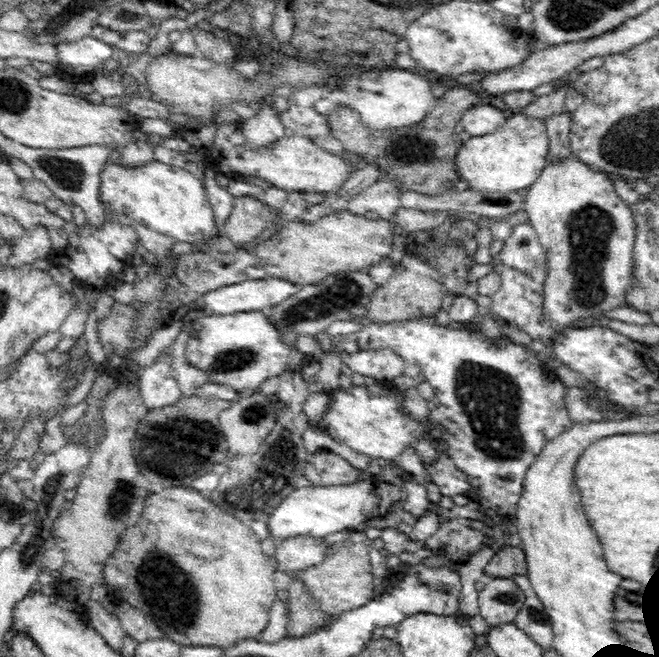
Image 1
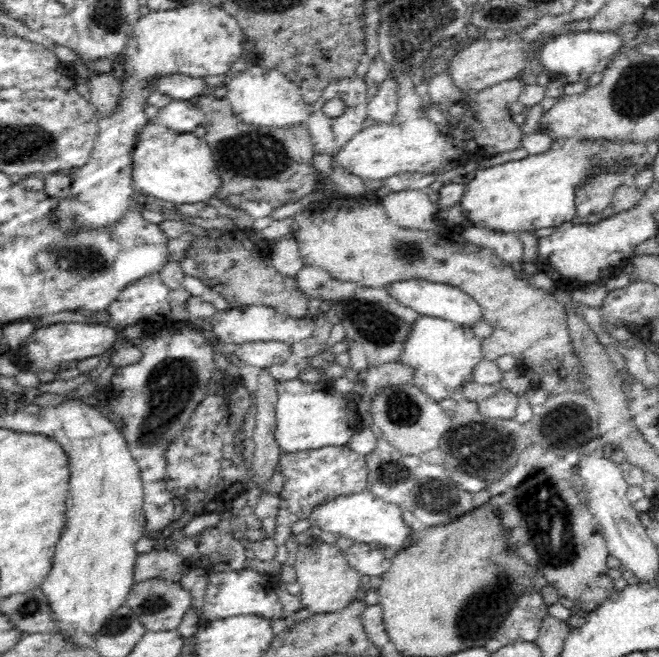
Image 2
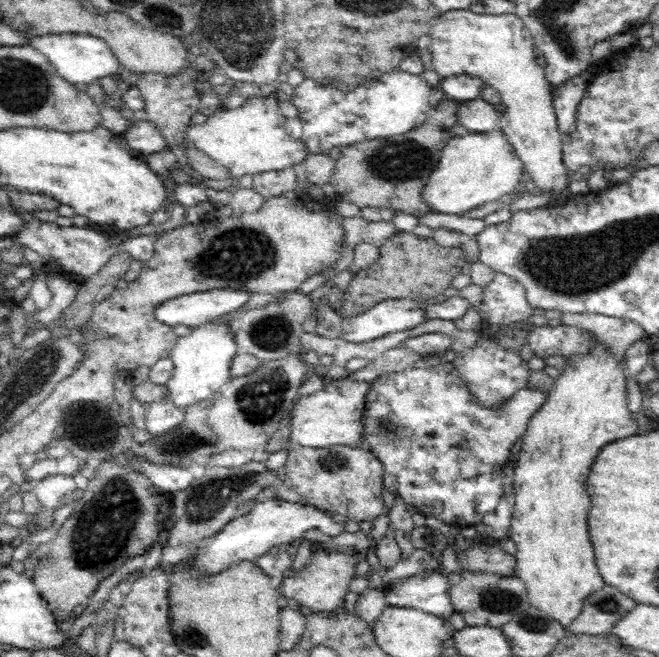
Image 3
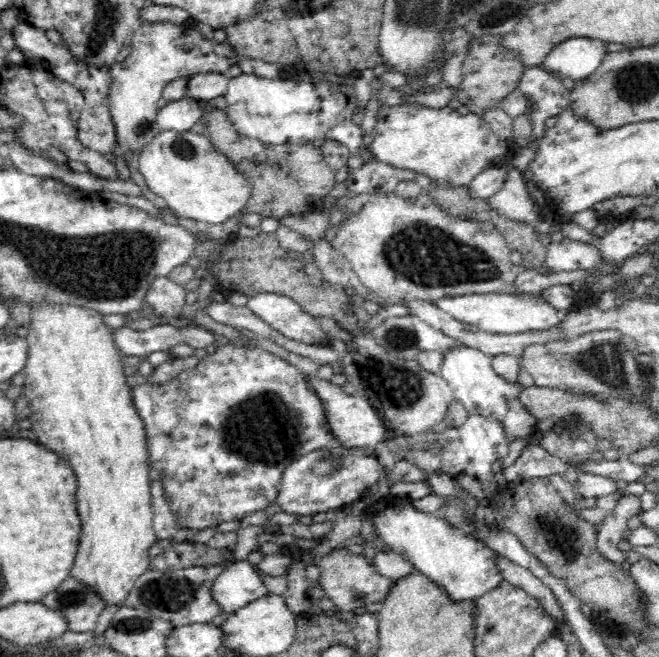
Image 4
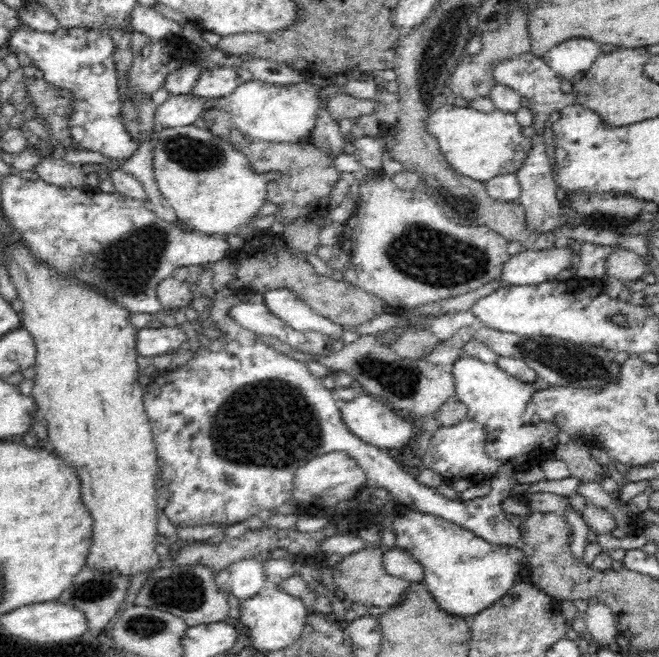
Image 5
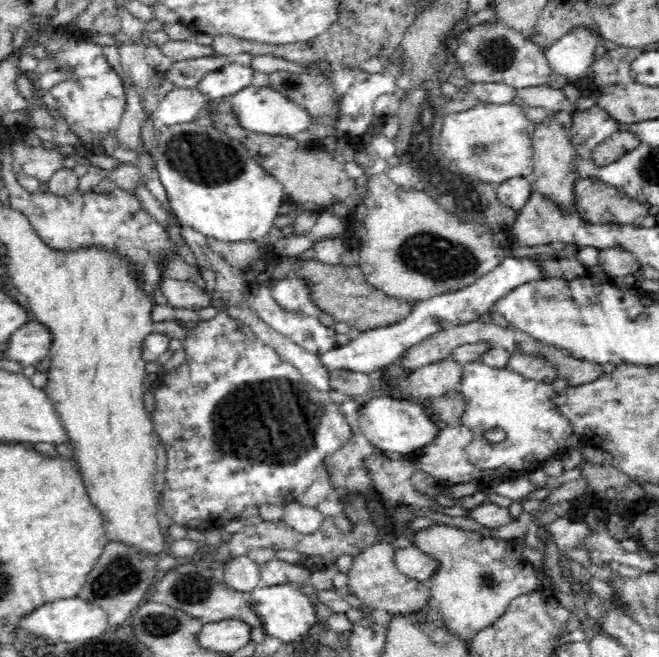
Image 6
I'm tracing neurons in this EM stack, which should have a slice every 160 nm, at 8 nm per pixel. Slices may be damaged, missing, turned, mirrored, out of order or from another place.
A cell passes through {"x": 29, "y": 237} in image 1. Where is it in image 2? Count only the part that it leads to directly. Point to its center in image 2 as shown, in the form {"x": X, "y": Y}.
{"x": 655, "y": 269}

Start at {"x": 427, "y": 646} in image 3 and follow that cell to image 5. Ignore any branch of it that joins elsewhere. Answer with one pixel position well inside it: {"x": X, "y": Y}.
{"x": 275, "y": 619}

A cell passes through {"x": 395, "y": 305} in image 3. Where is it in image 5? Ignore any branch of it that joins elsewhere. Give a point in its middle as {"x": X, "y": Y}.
{"x": 283, "y": 303}

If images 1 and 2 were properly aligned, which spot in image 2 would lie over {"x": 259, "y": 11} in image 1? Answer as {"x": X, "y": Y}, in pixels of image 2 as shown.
{"x": 386, "y": 10}

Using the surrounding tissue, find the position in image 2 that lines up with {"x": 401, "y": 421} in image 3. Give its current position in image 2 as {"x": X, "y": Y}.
{"x": 257, "y": 421}

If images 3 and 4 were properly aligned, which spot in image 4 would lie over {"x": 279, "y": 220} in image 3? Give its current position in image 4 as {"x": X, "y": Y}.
{"x": 379, "y": 220}

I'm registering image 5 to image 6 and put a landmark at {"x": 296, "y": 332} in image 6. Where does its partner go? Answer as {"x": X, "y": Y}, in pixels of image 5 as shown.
{"x": 296, "y": 332}

